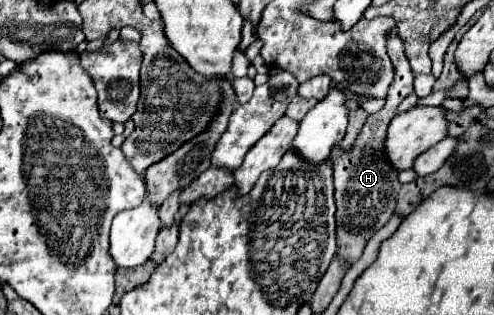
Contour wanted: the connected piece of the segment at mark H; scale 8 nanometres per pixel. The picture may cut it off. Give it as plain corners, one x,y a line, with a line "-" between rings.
396,28
388,34
388,56
396,68
396,84
392,84
392,90
386,98
386,106
368,118
364,124
364,130
360,132
360,138
354,142
350,154
344,154
340,146
334,146
332,162
334,162
334,200
336,200
336,222
338,222
338,250
344,250
344,258
348,262
356,262
362,256
362,250
372,234
376,234
392,216
396,206
396,190
400,190
398,174
392,172
392,166
382,156
382,142
384,142
384,130
388,128
388,122
396,114
396,106
412,94
412,80
414,74
410,70
408,58
404,54
404,44
398,38

